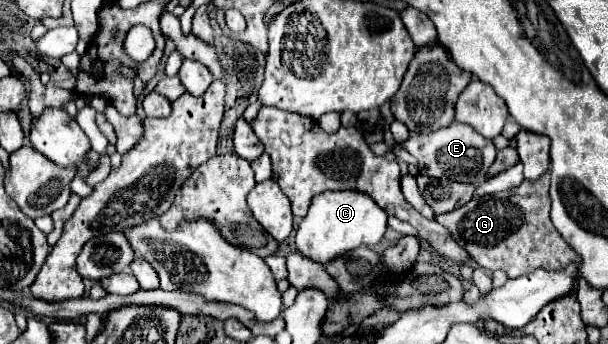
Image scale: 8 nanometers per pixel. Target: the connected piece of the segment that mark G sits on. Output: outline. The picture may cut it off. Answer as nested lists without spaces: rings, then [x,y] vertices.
[[[544,173],[538,181],[524,179],[518,189],[504,191],[498,197],[474,197],[456,211],[436,215],[436,221],[444,225],[454,235],[456,243],[468,251],[470,259],[484,269],[502,269],[508,273],[508,277],[520,277],[536,269],[560,271],[568,267],[568,263],[576,263],[578,255],[572,251],[572,247],[568,247],[564,237],[550,221],[548,189],[550,173]]]

